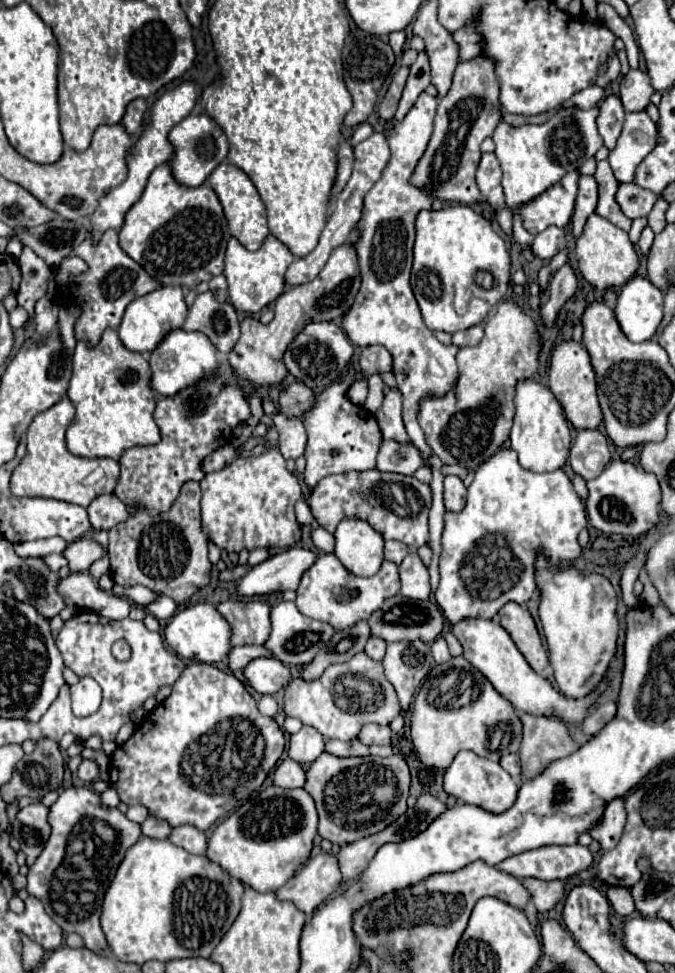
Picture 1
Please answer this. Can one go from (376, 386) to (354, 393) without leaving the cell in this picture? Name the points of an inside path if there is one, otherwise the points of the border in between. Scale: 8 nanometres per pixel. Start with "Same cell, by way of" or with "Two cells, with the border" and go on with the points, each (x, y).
Two cells, with the border (363, 407), (363, 404), (365, 403), (368, 394), (368, 386), (366, 379)

